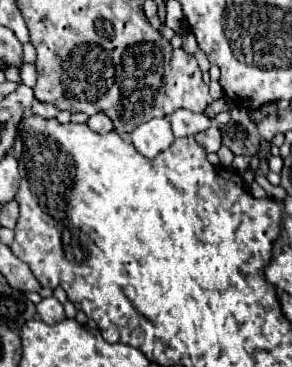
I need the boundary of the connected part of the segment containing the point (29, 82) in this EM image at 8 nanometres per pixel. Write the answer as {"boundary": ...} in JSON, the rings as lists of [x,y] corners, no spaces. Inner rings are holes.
{"boundary":[[[23,63],[23,67],[21,67],[21,81],[23,81],[27,87],[33,87],[33,85],[35,85],[35,79],[37,79],[35,65]]]}

